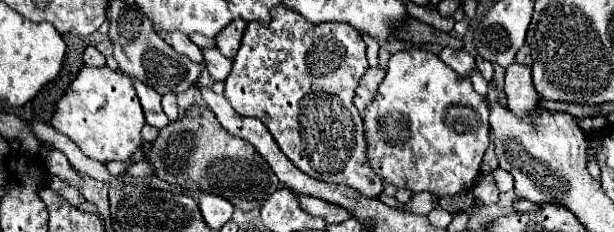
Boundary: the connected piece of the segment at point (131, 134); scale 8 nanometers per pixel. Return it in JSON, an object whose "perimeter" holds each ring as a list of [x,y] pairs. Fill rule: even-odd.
{"perimeter":[[[82,67],[80,73],[76,75],[76,79],[72,81],[72,85],[68,87],[68,91],[64,93],[64,97],[58,101],[56,113],[52,115],[52,127],[56,131],[60,131],[62,135],[70,137],[80,151],[96,161],[108,163],[108,161],[128,161],[130,155],[142,145],[142,125],[144,125],[144,113],[136,95],[136,89],[130,81],[130,77],[126,77],[120,71],[112,71],[110,67]]]}

